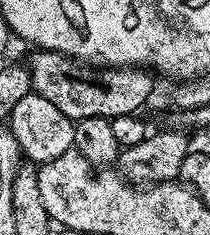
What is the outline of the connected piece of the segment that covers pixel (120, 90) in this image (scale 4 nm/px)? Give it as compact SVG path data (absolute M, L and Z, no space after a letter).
M37 49L36 51L30 52L33 53L27 60L28 68L32 72L32 92L43 95L43 99L47 99L51 102L58 111L63 111L63 115L67 115L72 119L72 121L77 122L79 119L95 119L96 117L108 117L110 119L115 117L122 117L123 115L137 115L142 111L141 108L149 101L149 96L153 93L153 80L155 80L154 74L148 69L142 69L140 67L101 67L94 68L94 66L83 62L77 61L74 57L68 57L62 53L56 53L50 49Z

